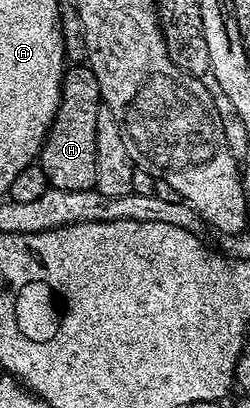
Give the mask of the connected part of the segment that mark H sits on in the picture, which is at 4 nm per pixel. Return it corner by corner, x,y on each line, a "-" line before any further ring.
76,63
64,74
64,82
60,84
60,106
52,126
44,140
44,146
40,148
38,164
46,175
49,186
53,189
65,189
66,191
82,191
93,188
96,184
96,132
98,131
98,111
102,102
100,100
100,88
94,71
87,64

